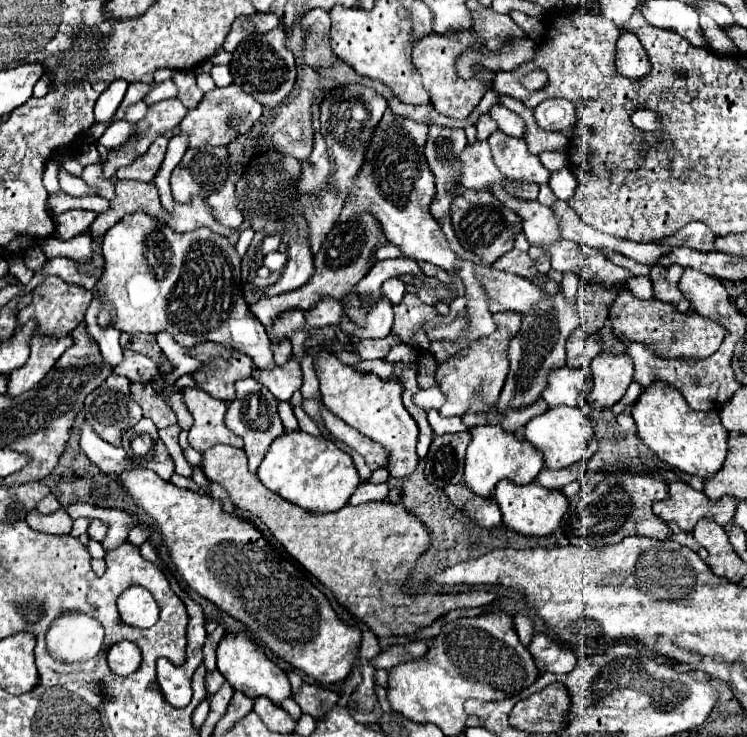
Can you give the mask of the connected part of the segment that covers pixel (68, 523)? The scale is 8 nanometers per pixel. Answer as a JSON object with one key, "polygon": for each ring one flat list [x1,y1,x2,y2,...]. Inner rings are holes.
{"polygon":[[32,510,26,516,26,522,34,526,34,530,53,534,53,535,66,535,72,530,72,520,64,510,58,510,52,516,42,516,38,510]]}

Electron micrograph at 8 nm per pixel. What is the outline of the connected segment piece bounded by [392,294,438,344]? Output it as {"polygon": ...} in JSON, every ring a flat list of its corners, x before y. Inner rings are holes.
{"polygon":[[404,294,402,302,394,306,394,326,392,332,404,342,404,344,412,344,412,334,414,330,426,322,432,320,436,316,436,308,424,304,418,296,414,294]]}

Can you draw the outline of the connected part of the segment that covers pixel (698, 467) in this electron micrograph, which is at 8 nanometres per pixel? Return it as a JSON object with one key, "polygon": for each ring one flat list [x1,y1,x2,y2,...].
{"polygon":[[656,380,642,390,632,408,632,416,636,420,638,436,642,438,642,442,672,468,702,478,708,478,722,468,726,458,728,432,720,424,718,412,692,410,676,388,666,386,666,382,662,380]]}

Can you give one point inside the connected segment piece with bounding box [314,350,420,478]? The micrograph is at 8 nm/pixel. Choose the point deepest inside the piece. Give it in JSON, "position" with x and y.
{"position":[374,407]}

